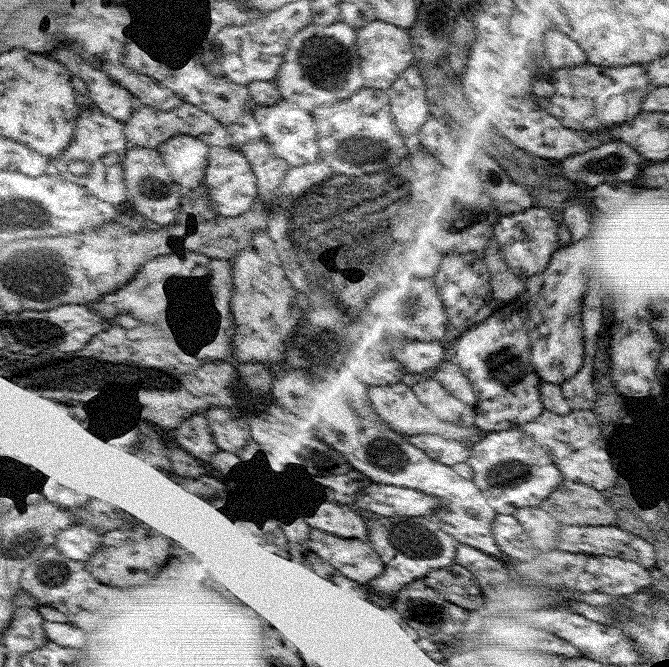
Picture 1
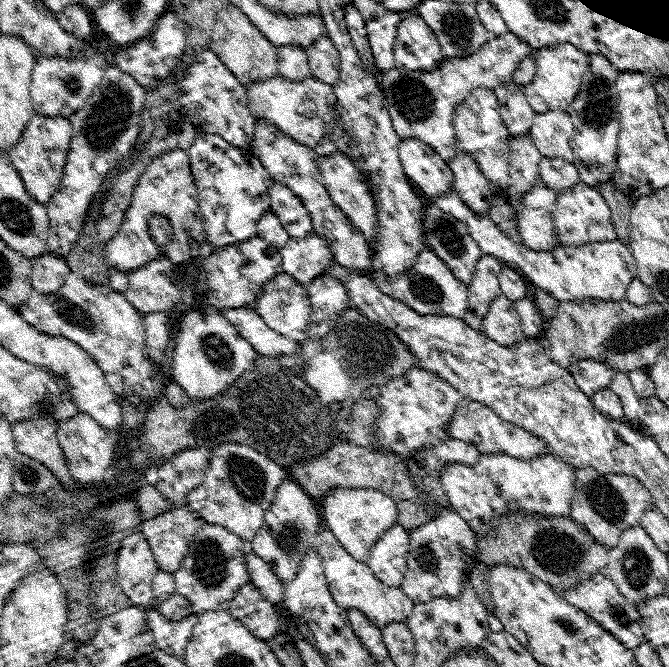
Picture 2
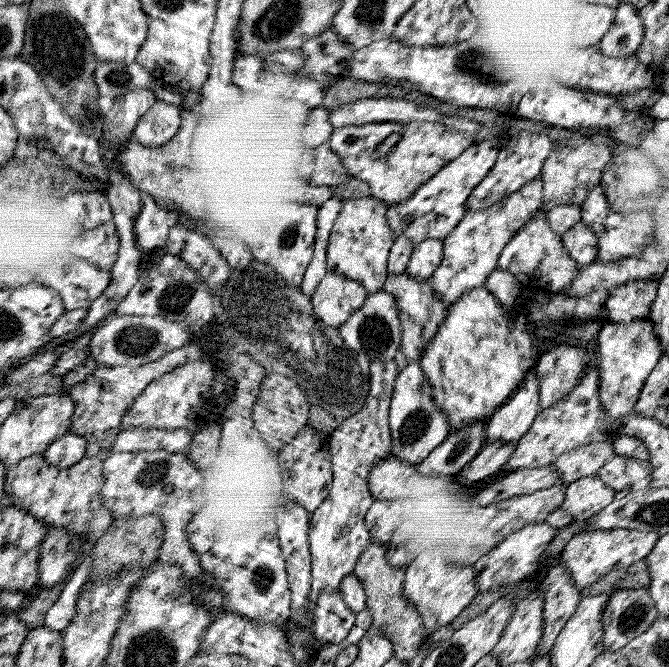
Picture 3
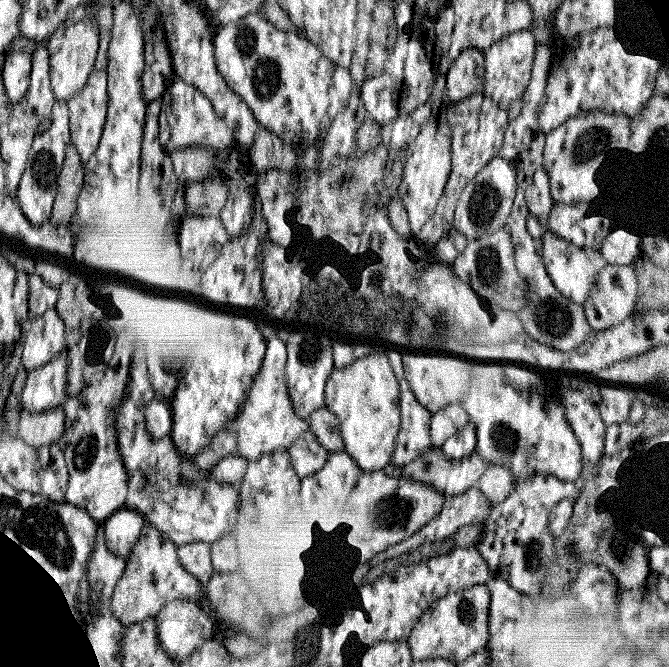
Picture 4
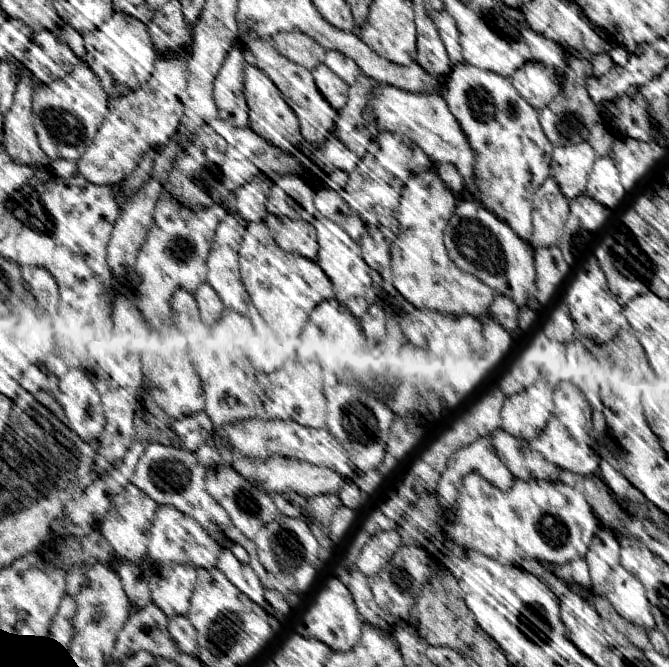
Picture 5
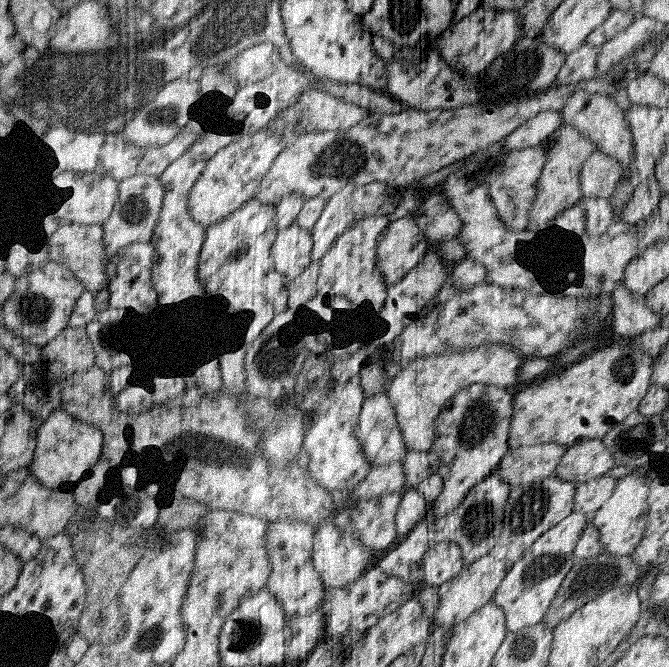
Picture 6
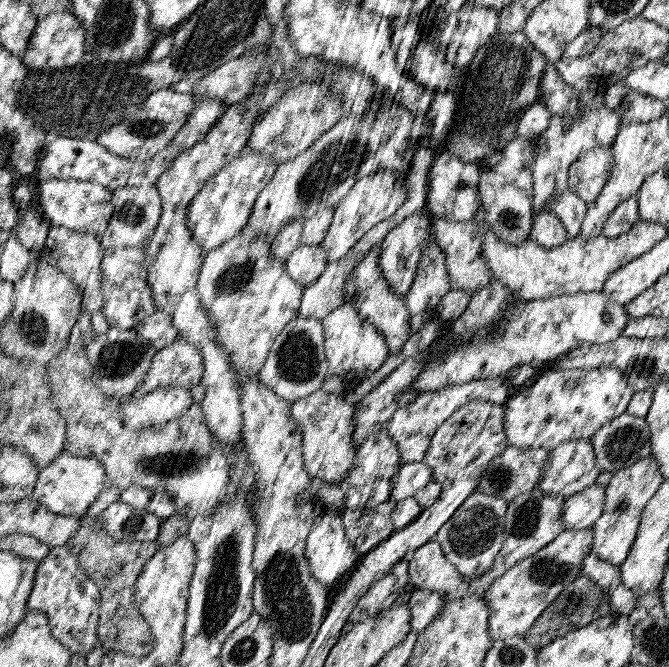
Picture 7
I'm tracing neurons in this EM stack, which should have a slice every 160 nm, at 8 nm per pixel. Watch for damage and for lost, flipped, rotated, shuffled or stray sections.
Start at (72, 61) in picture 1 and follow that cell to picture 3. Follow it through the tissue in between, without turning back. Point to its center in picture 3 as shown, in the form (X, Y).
(71, 449)

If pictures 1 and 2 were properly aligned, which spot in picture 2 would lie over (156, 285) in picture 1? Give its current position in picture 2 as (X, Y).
(474, 476)

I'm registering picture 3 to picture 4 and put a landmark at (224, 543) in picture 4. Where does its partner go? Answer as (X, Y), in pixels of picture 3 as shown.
(546, 230)

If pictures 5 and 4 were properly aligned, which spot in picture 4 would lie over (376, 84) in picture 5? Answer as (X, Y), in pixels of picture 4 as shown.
(183, 534)

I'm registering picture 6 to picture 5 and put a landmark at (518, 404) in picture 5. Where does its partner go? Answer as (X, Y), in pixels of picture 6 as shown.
(342, 550)

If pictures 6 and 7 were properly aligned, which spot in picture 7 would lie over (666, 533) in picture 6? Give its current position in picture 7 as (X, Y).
(660, 552)

